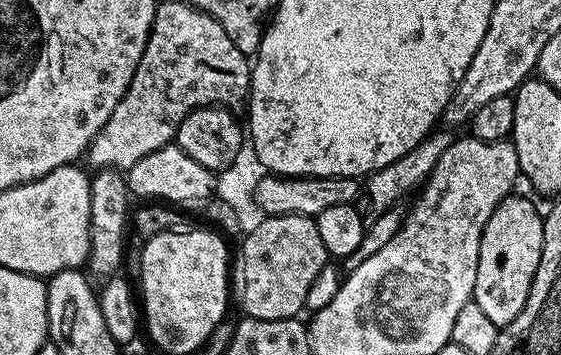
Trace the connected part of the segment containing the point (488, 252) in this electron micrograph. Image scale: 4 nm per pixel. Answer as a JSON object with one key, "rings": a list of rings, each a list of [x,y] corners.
{"rings":[[[514,192],[508,198],[504,198],[495,208],[495,212],[491,212],[491,220],[487,220],[487,224],[483,228],[483,240],[479,244],[479,268],[475,272],[475,288],[473,289],[472,301],[479,304],[479,308],[483,308],[483,313],[490,318],[491,324],[495,324],[498,328],[511,324],[511,320],[515,320],[515,316],[519,316],[519,312],[523,312],[523,308],[527,304],[527,296],[531,292],[531,280],[535,280],[535,268],[539,268],[539,256],[543,252],[543,228],[545,227],[545,219],[542,211],[537,211],[537,206],[529,198],[520,198],[520,193]]]}

